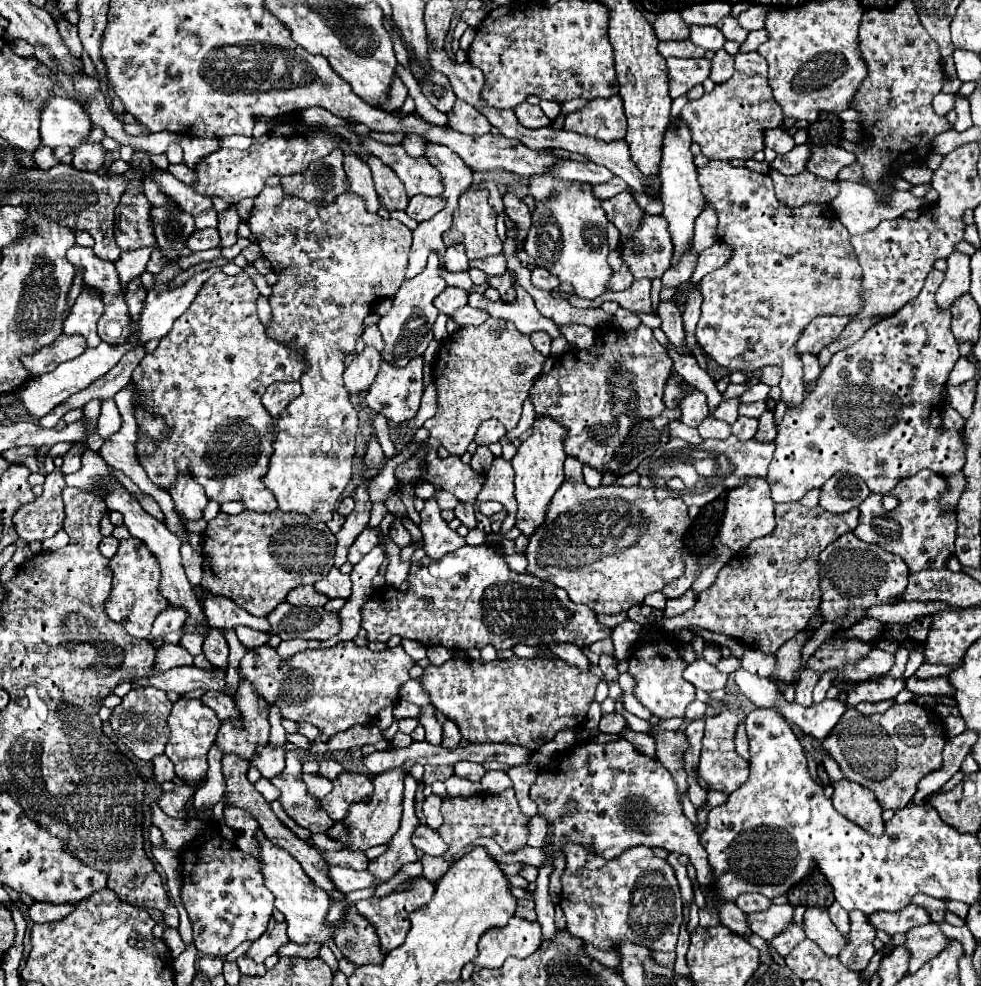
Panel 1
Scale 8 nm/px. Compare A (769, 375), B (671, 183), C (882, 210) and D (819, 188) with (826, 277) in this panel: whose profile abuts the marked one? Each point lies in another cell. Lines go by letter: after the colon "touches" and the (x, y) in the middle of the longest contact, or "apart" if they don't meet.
A: touches (774, 365)
B: touches (700, 187)
C: touches (839, 220)
D: touches (786, 204)

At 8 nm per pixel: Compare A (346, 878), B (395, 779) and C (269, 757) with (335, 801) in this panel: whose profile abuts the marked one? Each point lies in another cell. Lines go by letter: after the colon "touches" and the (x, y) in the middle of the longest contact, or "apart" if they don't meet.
A: apart
B: touches (358, 801)
C: apart

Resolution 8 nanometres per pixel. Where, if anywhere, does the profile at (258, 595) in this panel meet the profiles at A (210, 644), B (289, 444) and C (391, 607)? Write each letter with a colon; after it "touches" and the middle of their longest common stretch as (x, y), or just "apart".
A: apart
B: touches (301, 515)
C: apart

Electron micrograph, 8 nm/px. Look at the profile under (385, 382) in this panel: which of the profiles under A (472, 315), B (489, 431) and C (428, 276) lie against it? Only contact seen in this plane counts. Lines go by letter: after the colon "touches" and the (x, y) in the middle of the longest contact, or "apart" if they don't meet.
A: apart
B: apart
C: touches (401, 365)

